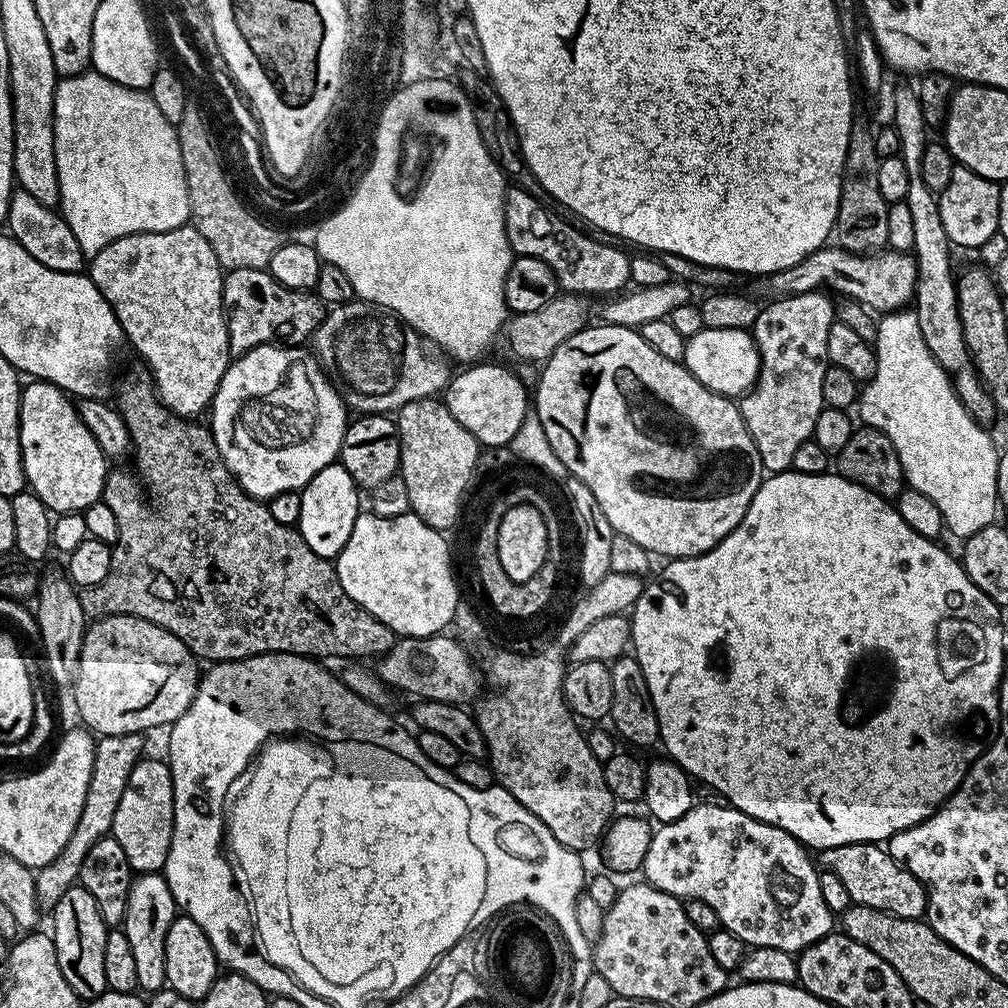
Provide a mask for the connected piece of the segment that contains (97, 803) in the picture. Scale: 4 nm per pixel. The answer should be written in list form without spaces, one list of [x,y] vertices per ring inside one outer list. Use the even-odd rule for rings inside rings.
[[[135,732],[102,736],[96,740],[94,771],[90,774],[90,787],[86,789],[86,802],[82,806],[78,826],[74,826],[74,834],[70,834],[60,853],[45,868],[35,873],[36,897],[41,909],[51,910],[58,906],[58,898],[62,898],[62,894],[66,894],[66,890],[73,888],[79,881],[82,861],[86,859],[90,846],[111,833],[118,802],[122,802],[122,794],[126,794],[128,789],[130,770],[145,755],[144,739],[141,733]]]

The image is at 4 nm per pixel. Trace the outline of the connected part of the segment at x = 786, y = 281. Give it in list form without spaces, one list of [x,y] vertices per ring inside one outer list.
[[[839,246],[828,247],[817,247],[815,252],[793,262],[789,268],[778,268],[757,275],[750,289],[751,295],[757,301],[771,302],[783,296],[797,296],[825,288],[833,293],[841,292],[841,297],[855,300],[876,314],[904,310],[913,303],[916,294],[916,261],[909,253],[881,250],[856,255]]]

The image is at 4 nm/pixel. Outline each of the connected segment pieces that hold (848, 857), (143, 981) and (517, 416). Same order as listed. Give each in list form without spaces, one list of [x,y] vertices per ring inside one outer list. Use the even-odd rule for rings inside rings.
[[[848,843],[821,849],[817,863],[829,872],[838,875],[845,883],[853,904],[880,909],[895,916],[923,919],[928,908],[928,894],[924,884],[906,871],[881,845],[870,843]]]
[[[160,872],[137,875],[130,886],[126,902],[126,914],[122,930],[130,938],[130,951],[134,954],[134,970],[138,974],[140,988],[145,993],[159,992],[167,985],[166,978],[166,930],[170,930],[178,909],[176,899],[170,894],[170,886]]]
[[[476,362],[465,367],[464,372],[457,371],[449,380],[442,393],[445,406],[474,434],[474,438],[483,447],[502,447],[511,445],[514,434],[522,426],[524,417],[530,412],[530,392],[508,368],[500,364]]]

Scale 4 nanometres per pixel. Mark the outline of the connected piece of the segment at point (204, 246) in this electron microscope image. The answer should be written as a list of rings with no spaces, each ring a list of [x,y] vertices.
[[[186,223],[181,228],[166,230],[165,232],[130,234],[126,238],[118,238],[114,242],[110,242],[110,246],[98,250],[98,254],[91,257],[90,275],[94,286],[98,286],[98,290],[102,290],[102,294],[106,298],[106,302],[110,302],[110,306],[116,315],[116,320],[124,331],[125,341],[129,345],[133,344],[136,347],[136,352],[140,355],[137,357],[147,365],[149,372],[152,373],[152,379],[156,382],[156,393],[160,395],[162,403],[176,416],[185,418],[199,417],[199,412],[203,408],[205,411],[211,405],[214,394],[218,390],[218,386],[222,382],[222,378],[226,374],[230,363],[228,320],[224,317],[224,278],[226,272],[225,269],[221,268],[214,250],[210,250],[210,242],[206,242],[206,238],[202,238],[200,231],[191,223]]]

